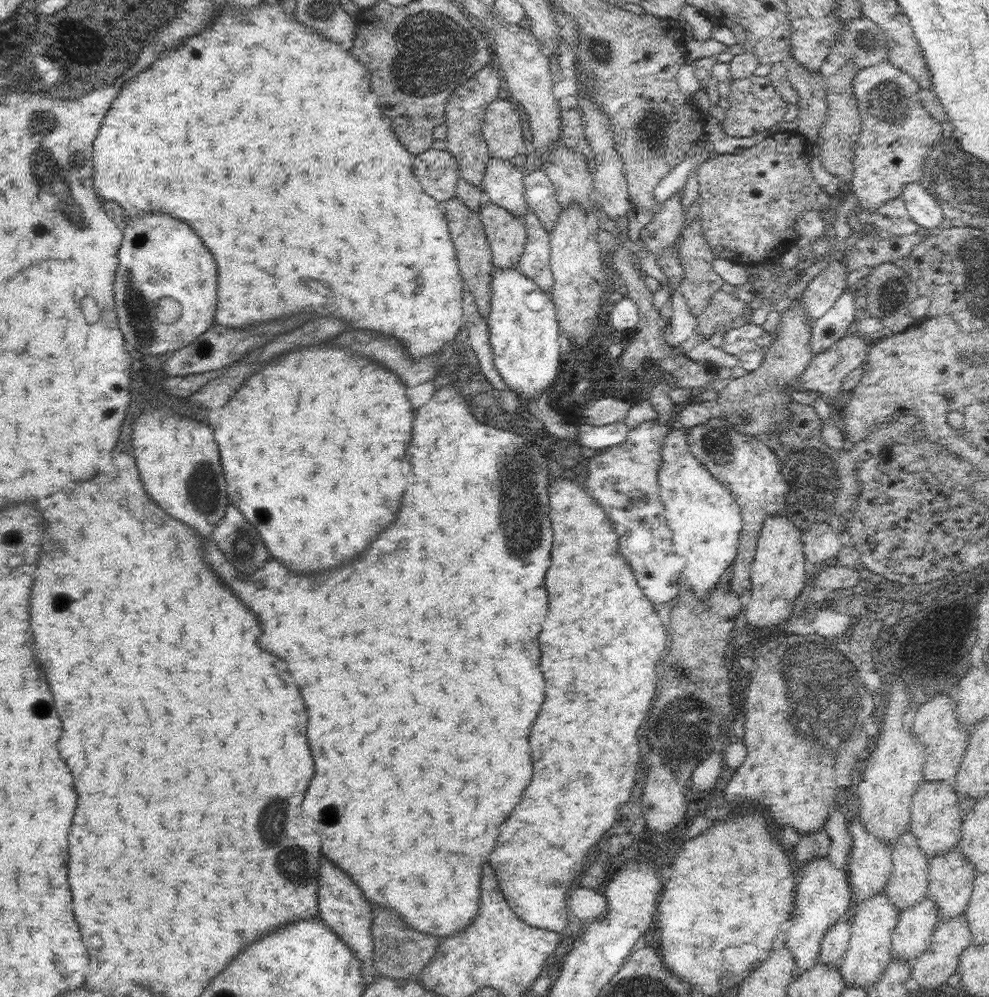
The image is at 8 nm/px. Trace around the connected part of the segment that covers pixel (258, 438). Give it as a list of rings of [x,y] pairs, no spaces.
[[[334,346],[304,348],[294,354],[286,354],[282,360],[276,360],[276,364],[270,362],[262,370],[264,372],[256,372],[252,378],[248,378],[248,382],[245,382],[224,405],[222,412],[219,412],[218,428],[213,430],[223,473],[226,476],[229,502],[235,504],[246,520],[258,531],[270,556],[282,562],[290,572],[312,574],[312,572],[324,572],[326,568],[338,568],[350,564],[358,554],[366,550],[366,546],[374,540],[374,536],[378,536],[386,526],[392,524],[392,520],[400,510],[404,486],[400,490],[390,490],[390,488],[398,488],[396,484],[400,484],[400,460],[412,440],[414,412],[406,396],[406,386],[394,372],[380,368],[376,362],[368,358],[362,358],[358,354]]]

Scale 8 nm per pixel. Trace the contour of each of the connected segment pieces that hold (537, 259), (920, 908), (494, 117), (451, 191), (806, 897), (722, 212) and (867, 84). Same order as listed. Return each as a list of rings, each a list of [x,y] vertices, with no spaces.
[[[531,209],[525,215],[524,221],[527,241],[516,267],[526,278],[531,278],[542,290],[550,294],[554,285],[553,272],[549,261],[551,257],[550,234]]]
[[[927,895],[916,906],[899,914],[898,922],[891,934],[891,956],[900,961],[913,962],[926,950],[930,944],[932,933],[939,921],[938,907]]]
[[[493,100],[487,106],[481,128],[490,154],[513,160],[518,154],[530,153],[530,147],[524,141],[522,124],[518,111],[509,100]]]
[[[430,147],[426,152],[415,155],[414,176],[424,187],[424,190],[444,208],[444,202],[455,196],[457,182],[460,176],[457,160],[447,150],[437,150]]]
[[[816,855],[802,867],[796,883],[793,914],[790,928],[785,932],[785,947],[794,957],[794,974],[798,976],[810,971],[819,963],[821,942],[825,934],[838,922],[842,915],[851,914],[853,893],[849,887],[847,871],[838,870],[828,856]]]
[[[778,130],[772,133],[764,141],[753,147],[745,149],[742,153],[737,154],[714,154],[708,160],[701,163],[697,170],[697,183],[699,184],[699,200],[696,202],[695,212],[699,214],[699,221],[702,225],[704,236],[710,248],[719,258],[731,259],[732,261],[740,264],[741,266],[748,266],[751,264],[764,264],[766,262],[774,262],[783,255],[789,247],[797,240],[795,228],[797,225],[797,218],[799,214],[809,208],[814,210],[822,210],[826,204],[830,204],[830,196],[825,190],[822,190],[822,186],[816,182],[812,171],[810,169],[810,163],[808,158],[805,158],[804,152],[809,150],[809,144],[806,142],[806,138],[800,136],[797,130]]]
[[[888,60],[884,62],[877,62],[876,65],[871,65],[870,67],[860,69],[858,74],[853,81],[853,91],[855,94],[855,99],[857,100],[857,107],[859,110],[859,115],[861,116],[861,133],[858,137],[858,142],[855,145],[855,157],[853,160],[853,192],[858,199],[859,207],[863,208],[863,210],[867,210],[867,208],[880,208],[882,204],[887,202],[890,204],[896,198],[901,196],[903,193],[903,188],[905,184],[909,182],[918,183],[919,180],[924,176],[924,171],[926,170],[926,161],[930,152],[934,151],[934,148],[937,147],[938,141],[943,137],[942,135],[942,125],[941,122],[938,122],[929,112],[924,108],[924,105],[921,103],[919,97],[919,85],[908,75],[906,72],[900,71],[895,65],[892,65]]]

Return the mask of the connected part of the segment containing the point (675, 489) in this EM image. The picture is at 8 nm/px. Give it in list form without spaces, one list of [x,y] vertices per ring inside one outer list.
[[[676,424],[672,426],[671,431],[668,433],[668,436],[666,437],[666,448],[663,448],[663,455],[662,460],[664,466],[662,468],[664,471],[659,470],[659,472],[664,472],[663,481],[664,484],[662,486],[661,496],[664,496],[662,499],[662,504],[666,504],[666,524],[667,527],[671,530],[674,537],[674,543],[676,544],[674,548],[676,548],[676,552],[682,553],[682,556],[684,556],[684,568],[682,569],[682,575],[685,577],[685,580],[687,580],[687,583],[691,586],[691,589],[694,591],[694,594],[700,599],[700,600],[706,600],[709,597],[709,594],[712,594],[713,588],[716,586],[716,583],[722,578],[722,575],[725,574],[726,569],[733,564],[735,561],[736,555],[737,555],[737,548],[738,548],[738,539],[740,531],[743,527],[742,517],[741,517],[741,509],[739,508],[739,505],[737,504],[736,500],[734,500],[734,497],[730,494],[730,491],[726,490],[726,488],[722,487],[722,484],[718,483],[716,479],[708,472],[708,469],[702,464],[700,464],[700,459],[697,459],[693,452],[690,450],[688,441],[687,441],[687,433],[688,431],[684,429],[682,426]]]

